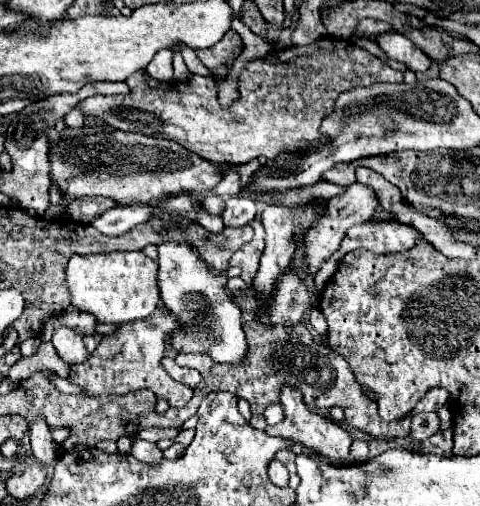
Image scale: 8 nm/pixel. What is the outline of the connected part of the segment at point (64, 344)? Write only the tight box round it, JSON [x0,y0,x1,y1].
[52,327,90,365]

